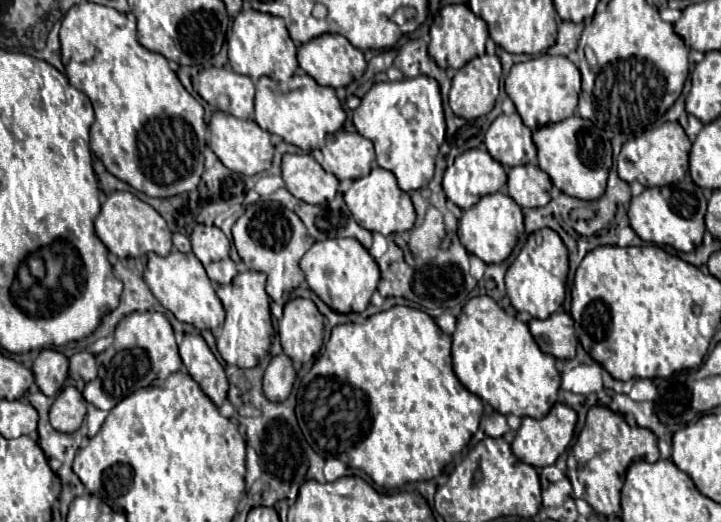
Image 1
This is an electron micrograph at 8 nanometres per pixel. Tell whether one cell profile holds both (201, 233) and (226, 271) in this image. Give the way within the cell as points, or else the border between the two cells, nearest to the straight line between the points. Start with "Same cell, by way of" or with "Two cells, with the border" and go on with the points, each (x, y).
Two cells, with the border (205, 268), (208, 265), (210, 265), (210, 263), (220, 262), (224, 259), (229, 258)

